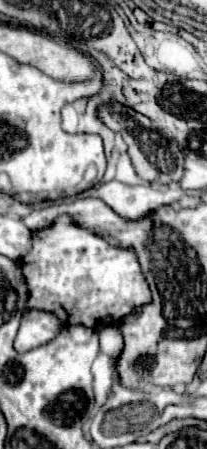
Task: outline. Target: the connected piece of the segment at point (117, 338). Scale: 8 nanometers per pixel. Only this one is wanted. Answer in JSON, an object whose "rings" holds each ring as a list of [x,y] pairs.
{"rings":[[[107,326],[99,330],[99,346],[101,352],[107,354],[111,358],[111,364],[115,366],[117,358],[121,356],[121,348],[123,348],[123,336],[119,332],[117,326]]]}

